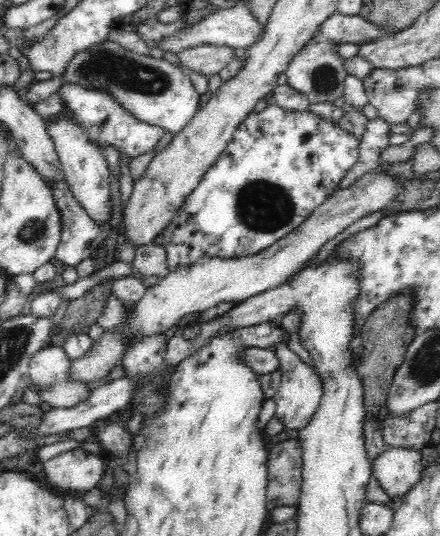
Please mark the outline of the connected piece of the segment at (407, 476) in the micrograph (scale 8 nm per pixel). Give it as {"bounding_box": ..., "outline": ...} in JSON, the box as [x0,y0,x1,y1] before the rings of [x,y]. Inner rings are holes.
{"bounding_box":[371,446,423,506],"outline":[[[386,446],[371,462],[371,472],[395,506],[419,481],[423,469],[420,451],[404,447]]]}

